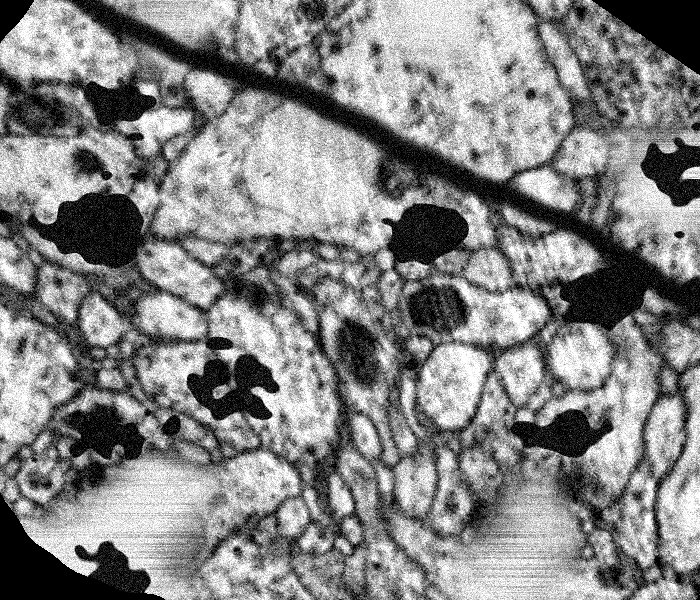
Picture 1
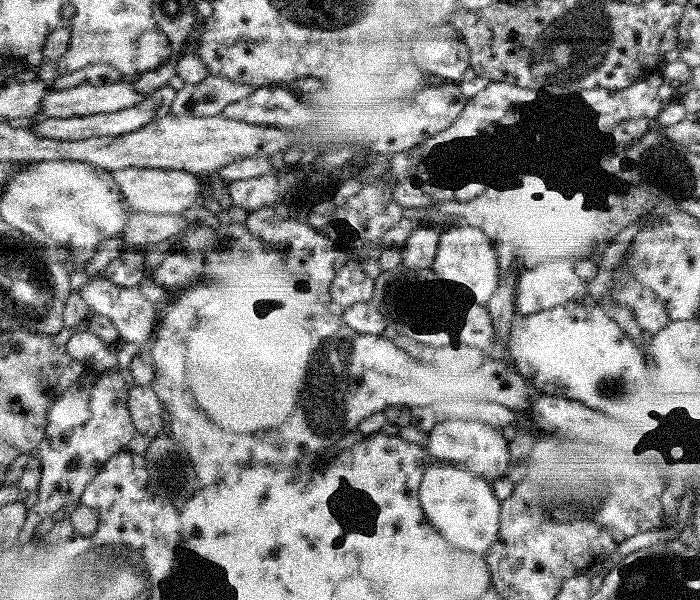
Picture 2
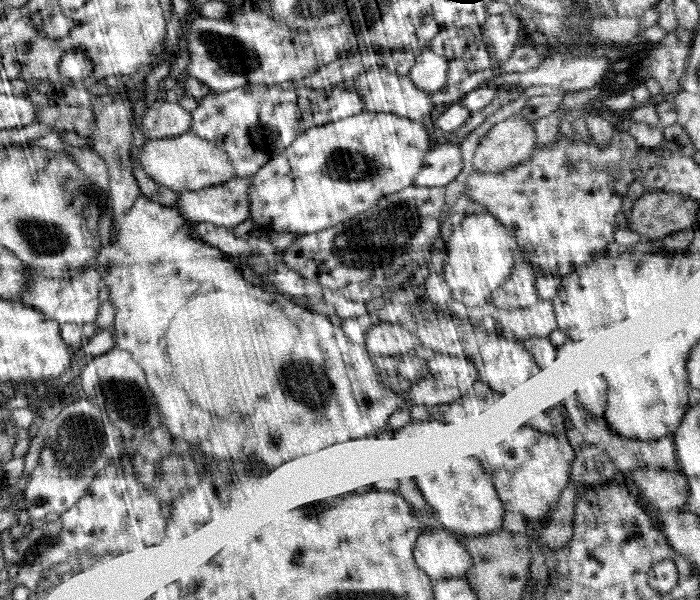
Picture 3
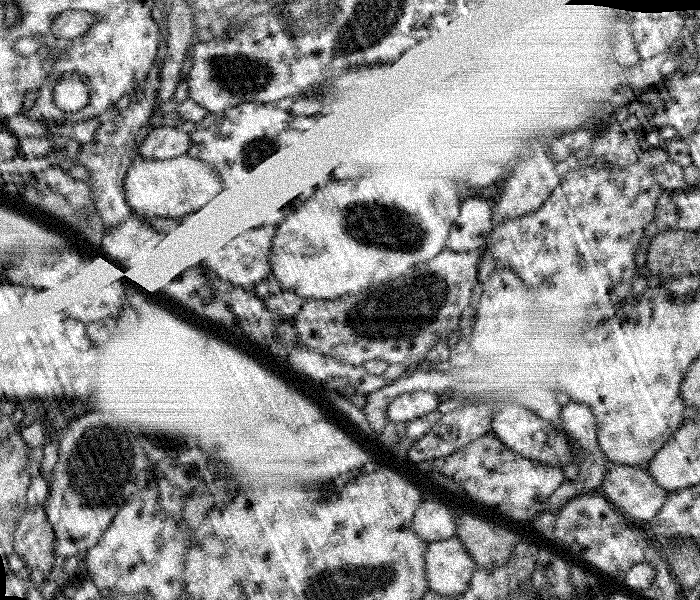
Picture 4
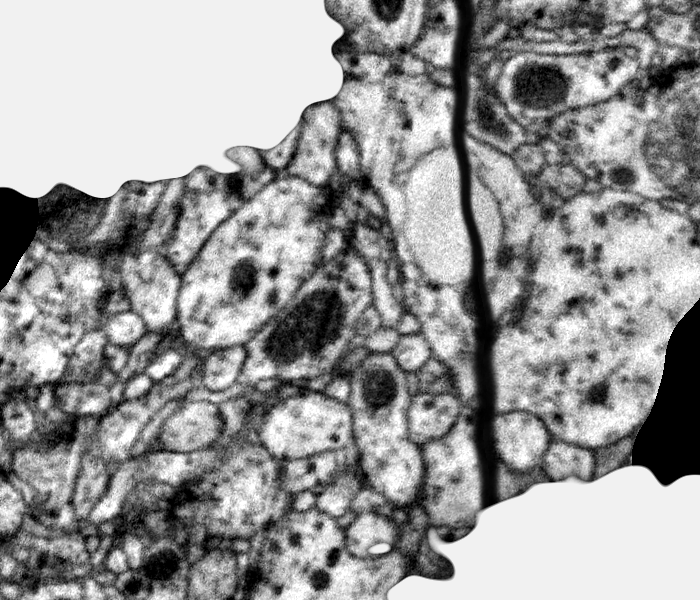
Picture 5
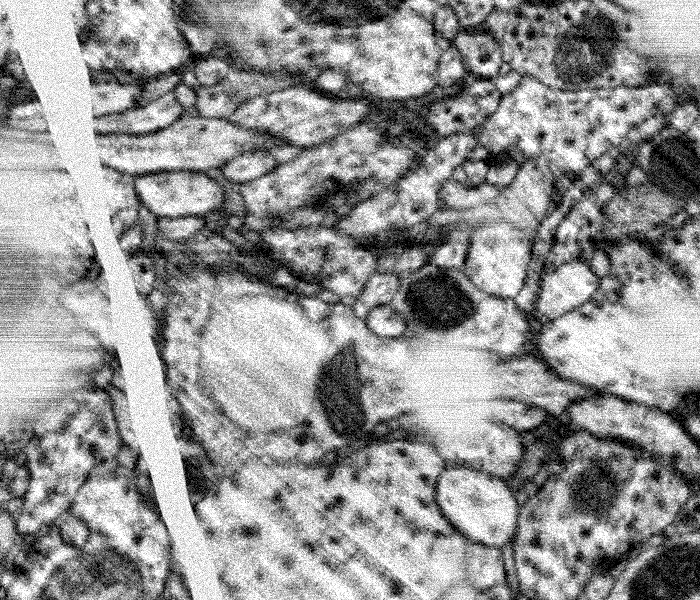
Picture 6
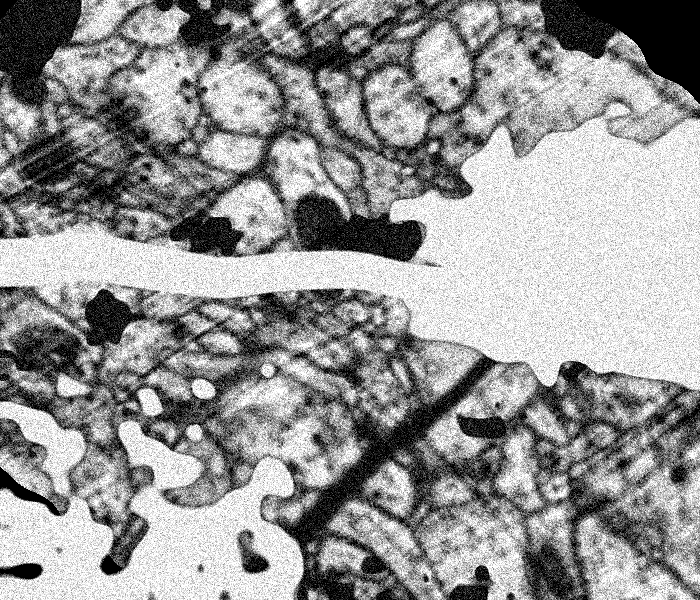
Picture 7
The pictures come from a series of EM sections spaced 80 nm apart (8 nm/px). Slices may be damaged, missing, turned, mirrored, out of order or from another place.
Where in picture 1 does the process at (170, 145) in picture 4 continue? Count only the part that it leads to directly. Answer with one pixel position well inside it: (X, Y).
(101, 324)

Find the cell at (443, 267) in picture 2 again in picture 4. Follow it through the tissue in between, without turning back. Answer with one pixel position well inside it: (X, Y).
(507, 314)

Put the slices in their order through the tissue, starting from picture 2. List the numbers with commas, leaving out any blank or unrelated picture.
2, 6, 7, 1, 5, 3, 4

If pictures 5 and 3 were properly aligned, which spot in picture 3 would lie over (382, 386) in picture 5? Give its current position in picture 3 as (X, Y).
(422, 319)

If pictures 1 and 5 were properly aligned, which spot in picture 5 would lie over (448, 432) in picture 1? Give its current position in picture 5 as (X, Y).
(258, 437)

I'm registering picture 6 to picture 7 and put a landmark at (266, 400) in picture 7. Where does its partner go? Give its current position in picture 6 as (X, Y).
(399, 167)

